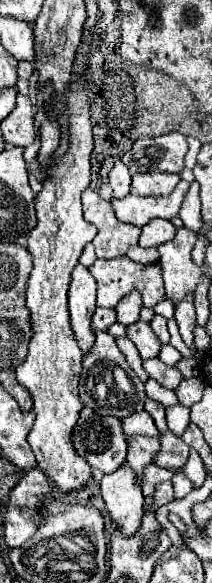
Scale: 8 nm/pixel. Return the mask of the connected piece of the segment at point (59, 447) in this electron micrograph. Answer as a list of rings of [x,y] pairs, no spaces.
[[[76,79],[68,89],[68,151],[62,155],[58,165],[48,169],[48,175],[42,181],[42,191],[34,199],[38,223],[28,237],[28,251],[32,253],[34,269],[26,287],[26,291],[36,291],[26,295],[34,335],[28,345],[26,361],[16,369],[16,377],[20,385],[30,391],[36,411],[36,421],[28,435],[28,443],[36,455],[38,469],[64,495],[74,489],[82,489],[92,481],[92,467],[82,455],[76,453],[70,439],[84,405],[78,397],[82,351],[76,343],[68,315],[68,285],[72,279],[72,269],[78,265],[84,245],[96,235],[96,227],[82,217],[80,203],[82,191],[90,185],[90,153],[94,147],[90,125],[92,103],[92,89]]]

